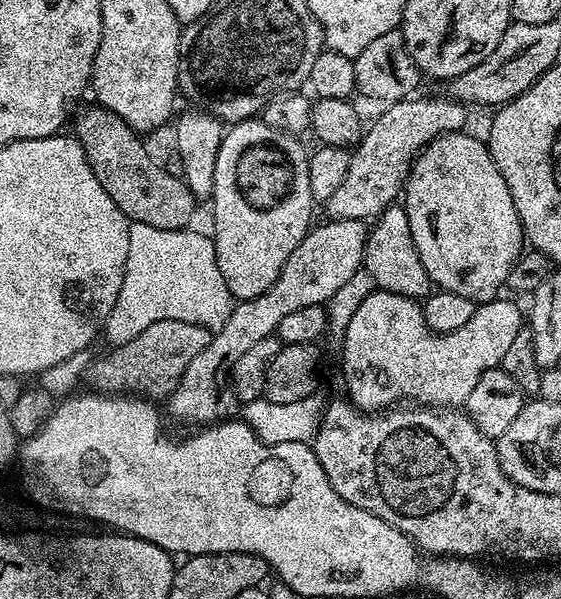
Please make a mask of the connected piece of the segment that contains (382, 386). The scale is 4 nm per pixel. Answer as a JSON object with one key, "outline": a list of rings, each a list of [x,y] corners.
{"outline":[[[371,291],[369,297],[365,297],[365,301],[361,301],[361,306],[354,311],[353,317],[349,317],[349,325],[341,332],[346,398],[354,407],[372,413],[394,408],[400,401],[414,401],[427,409],[447,409],[452,405],[466,404],[477,381],[481,381],[484,373],[502,364],[509,345],[525,326],[524,312],[522,315],[517,304],[503,298],[496,297],[476,306],[467,324],[443,335],[425,325],[423,308],[416,300],[388,291]]]}

